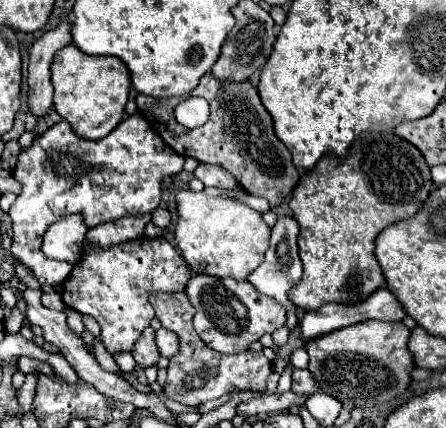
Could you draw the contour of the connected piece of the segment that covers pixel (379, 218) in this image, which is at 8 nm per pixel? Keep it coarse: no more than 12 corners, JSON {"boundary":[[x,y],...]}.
{"boundary":[[362,133],[290,199],[304,311],[360,303],[386,281],[388,225],[430,189],[420,151]]}

